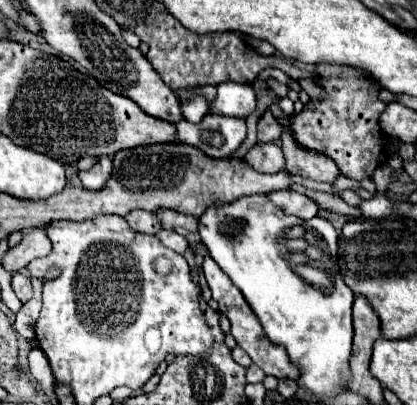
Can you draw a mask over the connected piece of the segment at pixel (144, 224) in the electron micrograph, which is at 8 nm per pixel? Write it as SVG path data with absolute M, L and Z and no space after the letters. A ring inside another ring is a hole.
M134 210L134 212L128 212L124 216L124 220L130 224L132 230L136 232L142 232L142 234L156 234L162 226L156 218L154 212L146 212L146 210Z

